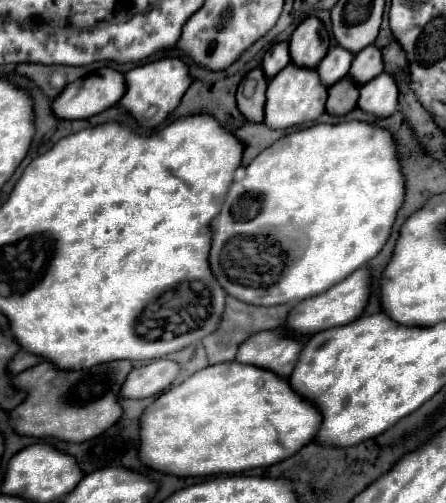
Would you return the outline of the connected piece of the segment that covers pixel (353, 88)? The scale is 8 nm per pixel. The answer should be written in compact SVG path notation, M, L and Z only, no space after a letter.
M344 78L328 88L326 112L332 116L344 116L356 108L356 100L358 100L358 86L350 78Z

